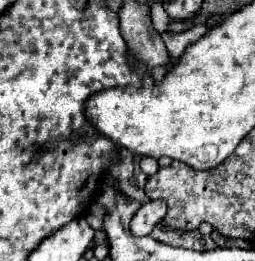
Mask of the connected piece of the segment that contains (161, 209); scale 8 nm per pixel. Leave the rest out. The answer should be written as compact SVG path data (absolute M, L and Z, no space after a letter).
M150 201L138 209L138 213L130 221L130 229L134 235L150 235L154 225L166 215L166 203L164 201Z

